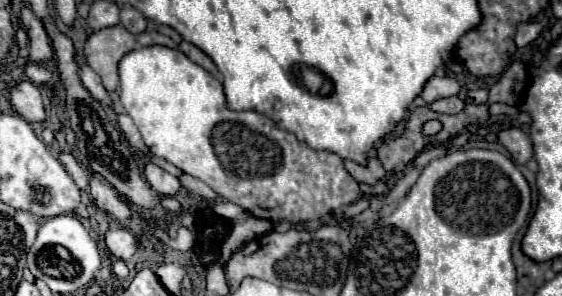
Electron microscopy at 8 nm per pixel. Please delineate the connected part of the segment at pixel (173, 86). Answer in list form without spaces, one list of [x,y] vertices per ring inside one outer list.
[[[153,45],[127,53],[119,63],[121,105],[143,135],[155,157],[167,159],[191,177],[201,179],[223,199],[241,205],[251,215],[289,221],[317,221],[331,209],[339,209],[361,197],[359,183],[345,171],[343,159],[329,151],[315,151],[293,133],[279,129],[269,117],[257,111],[231,111],[223,99],[221,81],[193,63],[177,49]]]

